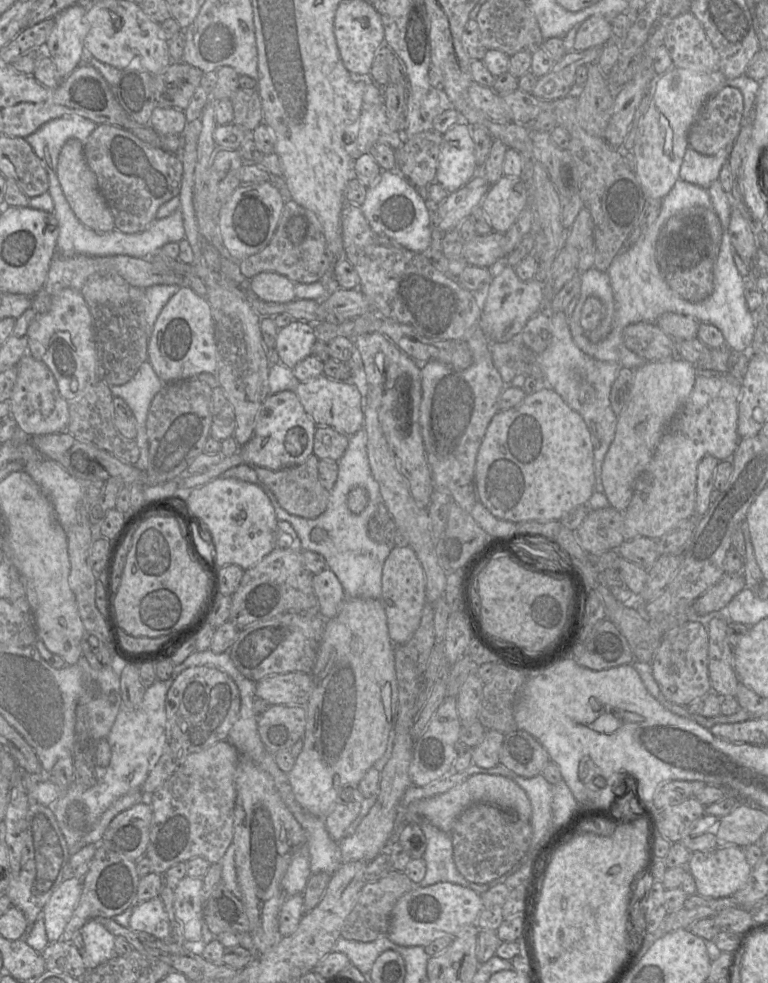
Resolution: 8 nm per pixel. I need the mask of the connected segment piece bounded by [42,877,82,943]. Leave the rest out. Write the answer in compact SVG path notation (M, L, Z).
M73 877L64 880L49 898L42 913L49 943L62 939L81 892L82 879Z

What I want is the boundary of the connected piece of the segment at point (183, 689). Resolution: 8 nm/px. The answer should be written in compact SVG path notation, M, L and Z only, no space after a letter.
M193 666L182 671L169 688L166 700L166 731L163 752L140 790L151 795L193 753L224 741L240 712L240 692L225 672L208 666Z

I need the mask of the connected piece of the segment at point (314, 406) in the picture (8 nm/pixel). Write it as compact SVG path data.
M322 374L300 382L295 393L317 426L332 427L349 437L364 426L364 397L360 388L353 382L335 381Z

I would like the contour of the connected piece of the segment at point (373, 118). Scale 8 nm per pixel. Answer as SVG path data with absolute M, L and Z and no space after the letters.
M385 104L363 106L359 117L359 132L355 141L345 146L353 160L368 153L376 143L386 144L393 150L401 147L404 137L391 129Z

